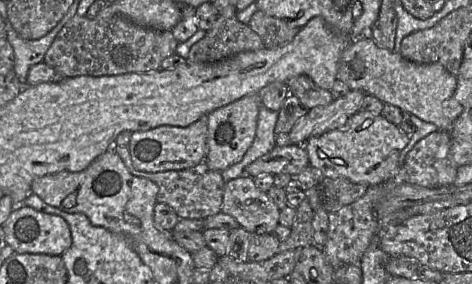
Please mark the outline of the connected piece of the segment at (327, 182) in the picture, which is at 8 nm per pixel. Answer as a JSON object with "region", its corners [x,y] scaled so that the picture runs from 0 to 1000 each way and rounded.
{"region":[[[680,623],[676,662],[682,687],[682,725],[695,746],[752,711],[771,690],[780,655],[748,644],[727,623]]]}

